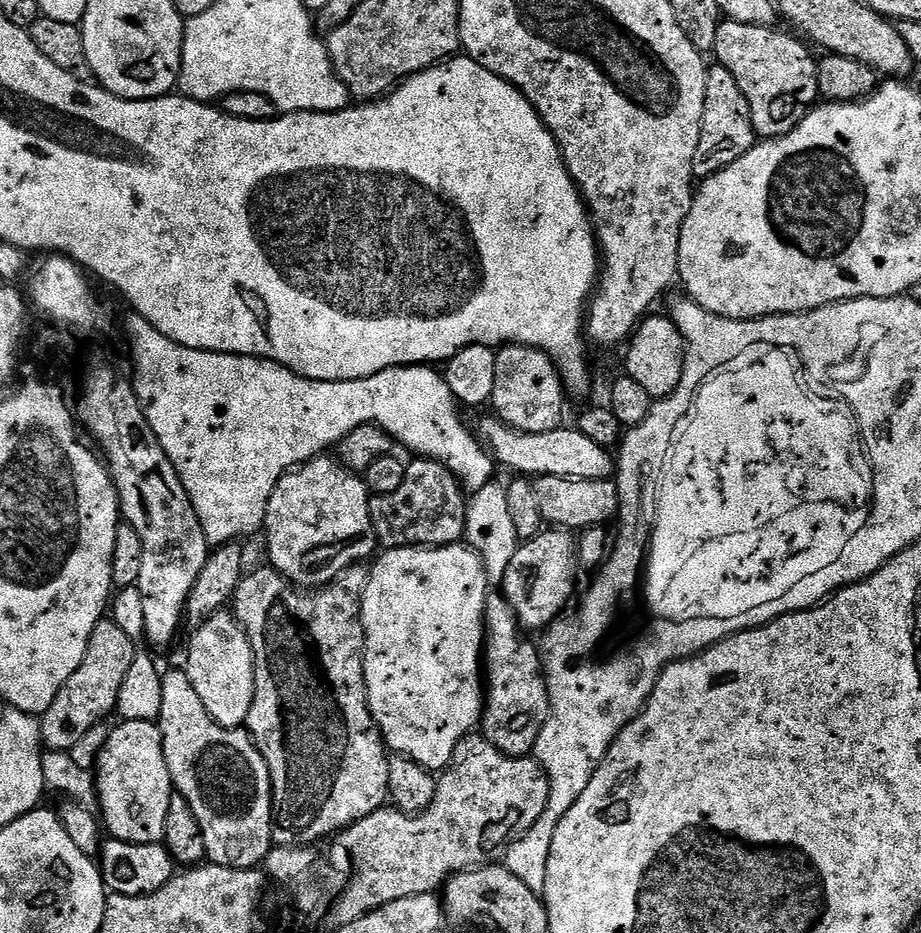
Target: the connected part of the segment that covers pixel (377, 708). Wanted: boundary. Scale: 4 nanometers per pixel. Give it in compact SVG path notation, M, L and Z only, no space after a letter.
M464 542L459 544L447 544L441 548L389 548L381 551L375 557L376 565L371 565L368 573L368 585L364 591L362 598L362 622L364 623L364 677L366 678L366 690L368 691L368 705L372 711L372 717L376 720L376 727L380 730L380 735L384 737L384 743L393 753L408 756L414 762L418 762L422 767L429 770L443 770L452 762L452 755L456 753L458 742L462 742L462 738L469 735L473 731L472 728L481 723L482 713L484 711L484 697L486 695L485 685L482 683L482 653L484 650L484 607L486 606L486 598L490 591L490 585L487 582L487 572L484 569L483 562L480 561L479 554L474 549L469 548Z

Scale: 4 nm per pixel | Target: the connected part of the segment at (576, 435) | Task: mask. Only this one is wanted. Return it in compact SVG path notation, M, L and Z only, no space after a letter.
M487 414L476 425L476 433L486 448L492 453L493 459L516 472L516 474L530 478L539 478L541 476L566 477L575 480L607 480L611 479L616 472L616 460L613 453L598 443L586 437L579 429L572 426L561 426L553 431L547 431L545 434L526 434L510 427L501 421L495 415Z

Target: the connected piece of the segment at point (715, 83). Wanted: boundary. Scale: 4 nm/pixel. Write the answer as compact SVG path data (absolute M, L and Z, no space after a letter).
M713 63L706 78L706 106L702 114L698 150L694 150L694 177L713 176L726 166L738 162L738 158L742 158L742 154L749 152L757 142L746 94L738 90L738 82L734 82L734 74L730 74L730 70L726 70L721 64Z

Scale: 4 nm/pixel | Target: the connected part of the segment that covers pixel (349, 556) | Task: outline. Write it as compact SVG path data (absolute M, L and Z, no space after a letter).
M317 456L288 472L274 486L266 506L262 532L268 535L267 563L305 590L323 588L342 570L367 561L378 548L367 486L357 473L330 457Z

